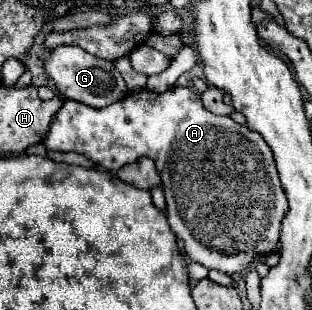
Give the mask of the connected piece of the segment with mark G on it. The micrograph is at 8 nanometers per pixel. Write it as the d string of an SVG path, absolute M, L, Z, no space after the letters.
M60 45L58 49L52 49L48 59L44 61L44 71L50 75L50 79L54 79L56 89L62 97L80 101L80 103L96 107L96 109L112 105L114 101L120 101L128 93L126 83L122 81L122 75L114 69L114 65L110 61L94 57L76 45L70 45L70 47Z

